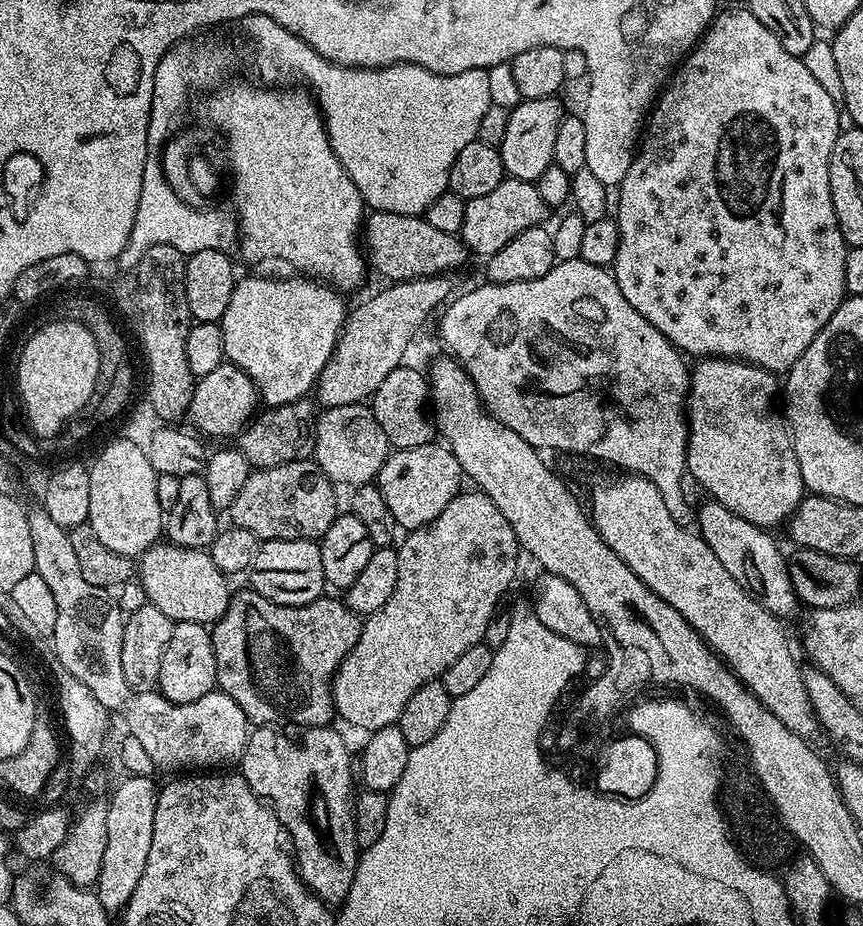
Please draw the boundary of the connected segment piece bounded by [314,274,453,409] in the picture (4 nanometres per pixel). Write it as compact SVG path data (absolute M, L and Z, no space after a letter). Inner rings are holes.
M445 274L392 282L377 296L362 301L357 308L349 307L336 350L316 380L315 403L321 409L365 403L376 393L378 386L382 386L386 374L405 363L404 355L412 344L416 328L422 327L424 319L453 295L452 279L451 275Z

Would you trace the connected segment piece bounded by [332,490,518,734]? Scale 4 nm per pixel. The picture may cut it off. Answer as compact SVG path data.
M479 490L472 491L461 491L459 496L452 499L450 506L446 506L446 510L442 510L442 514L438 514L438 518L434 518L434 522L430 522L421 528L411 529L405 535L408 537L405 540L403 537L399 541L396 548L398 582L394 582L394 594L390 594L390 598L386 598L386 606L374 610L374 614L367 616L361 623L360 637L354 646L354 650L350 650L350 654L346 654L346 658L340 663L336 675L332 678L332 706L335 715L339 719L341 716L346 723L353 724L356 728L365 728L365 733L371 734L382 730L386 726L396 724L402 710L406 710L406 702L410 702L410 698L414 698L414 690L426 686L426 682L441 679L445 670L450 666L450 662L454 662L464 651L470 650L470 646L483 641L486 626L490 626L490 618L501 607L500 599L507 594L508 587L516 580L518 545L514 530L510 530L510 522L506 522L506 518L502 518L502 510L498 510L498 506L494 506L494 502L490 502L488 496Z

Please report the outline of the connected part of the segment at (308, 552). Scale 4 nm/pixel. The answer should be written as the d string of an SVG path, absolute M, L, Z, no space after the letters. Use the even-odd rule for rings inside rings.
M265 540L246 573L251 591L262 594L275 604L302 606L312 604L325 595L326 581L322 570L320 545L315 540Z

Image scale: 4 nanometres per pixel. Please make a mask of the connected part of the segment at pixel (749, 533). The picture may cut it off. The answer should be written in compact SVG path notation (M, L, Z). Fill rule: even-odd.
M709 499L707 503L698 508L698 534L706 546L710 546L718 562L726 566L730 578L734 578L734 582L738 582L738 586L749 592L766 611L773 612L777 618L790 615L798 608L796 591L790 582L785 553L780 553L773 533L769 529L754 526L754 522L746 522L746 518L738 518L738 514L726 510L726 506L716 500Z

